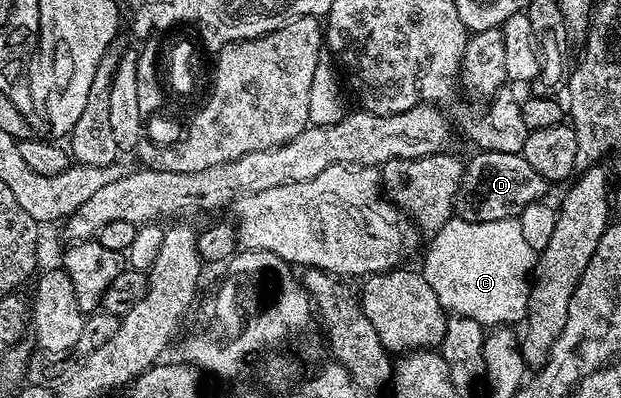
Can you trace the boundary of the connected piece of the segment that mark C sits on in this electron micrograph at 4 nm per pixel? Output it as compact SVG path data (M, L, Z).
M453 217L441 231L431 236L432 244L424 255L422 274L430 289L434 289L445 312L470 317L481 323L485 329L523 324L528 312L528 284L537 252L532 251L528 242L525 242L519 223L519 218L516 217L481 223L471 223L465 219Z

